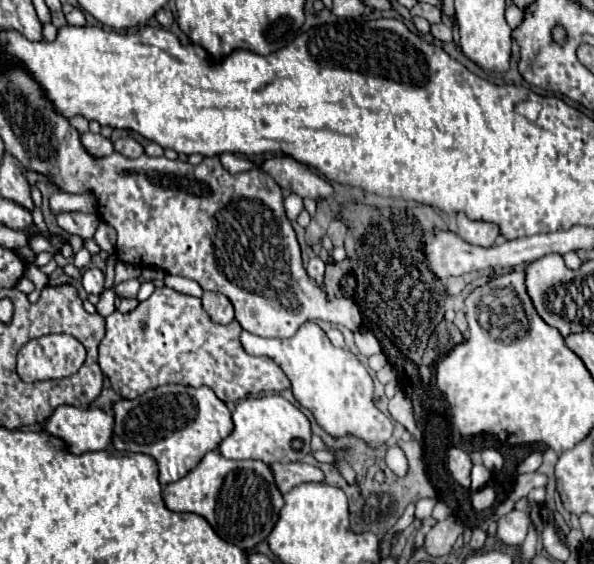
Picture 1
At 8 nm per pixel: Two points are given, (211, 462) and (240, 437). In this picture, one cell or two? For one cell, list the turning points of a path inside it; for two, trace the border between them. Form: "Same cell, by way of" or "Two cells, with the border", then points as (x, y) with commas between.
Two cells, with the border (217, 450), (224, 457), (226, 457), (226, 459), (257, 459), (258, 461), (263, 461), (264, 463), (267, 463), (270, 466)

